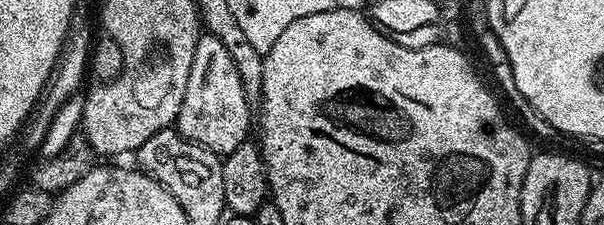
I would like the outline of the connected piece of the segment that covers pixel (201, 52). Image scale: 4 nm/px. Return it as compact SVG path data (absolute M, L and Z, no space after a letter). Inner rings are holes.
M201 34L194 49L194 65L190 65L190 81L186 81L186 97L182 97L182 109L174 124L182 137L213 151L215 155L234 153L238 145L249 142L248 126L253 126L254 115L250 112L246 93L242 89L242 77L226 53L226 45L218 37Z

